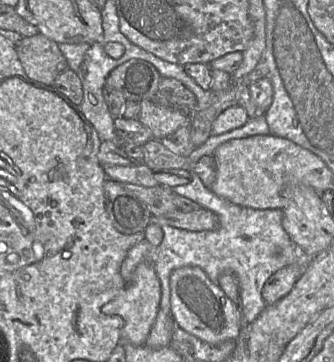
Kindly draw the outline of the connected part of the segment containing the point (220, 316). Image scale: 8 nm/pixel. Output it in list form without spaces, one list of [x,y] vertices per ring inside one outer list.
[[[200,267],[175,269],[170,275],[170,290],[172,315],[182,329],[211,345],[236,340],[241,330],[240,312],[221,287],[212,282]]]

